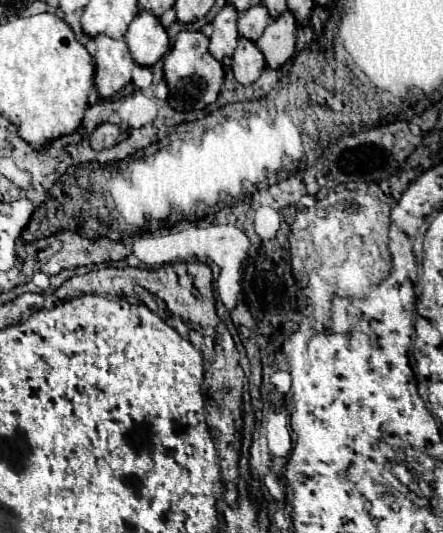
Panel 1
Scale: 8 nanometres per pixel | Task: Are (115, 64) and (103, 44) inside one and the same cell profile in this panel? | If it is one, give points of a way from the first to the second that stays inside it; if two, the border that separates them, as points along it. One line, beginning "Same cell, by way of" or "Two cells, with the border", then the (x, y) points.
Same cell, by way of (108, 60)

